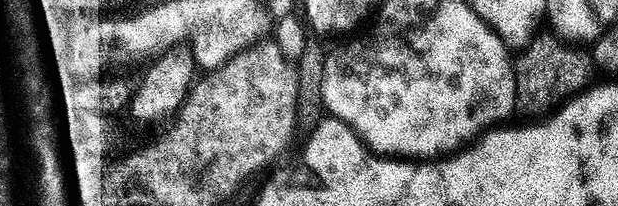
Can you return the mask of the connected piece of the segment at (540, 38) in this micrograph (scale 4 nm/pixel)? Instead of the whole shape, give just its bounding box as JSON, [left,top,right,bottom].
[515,32,594,115]

